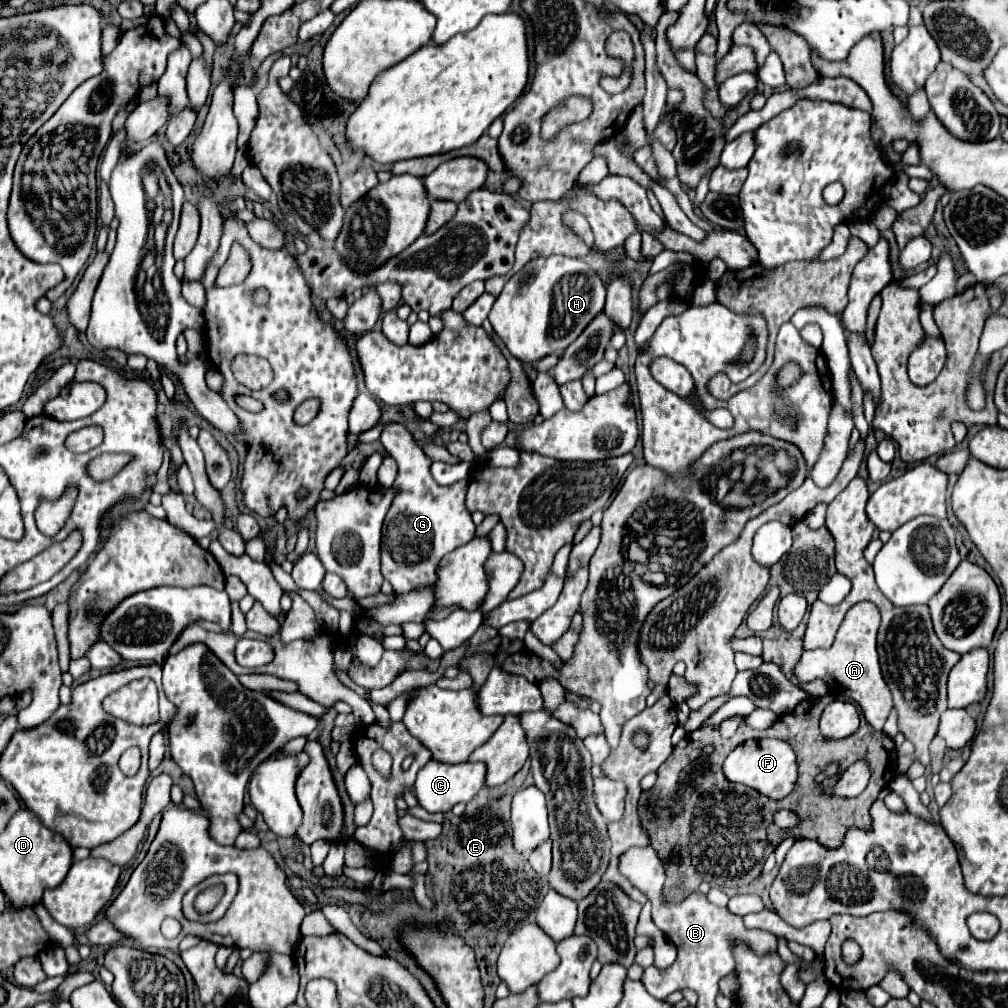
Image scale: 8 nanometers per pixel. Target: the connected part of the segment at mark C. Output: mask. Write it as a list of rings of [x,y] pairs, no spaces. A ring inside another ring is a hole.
[[[431,760],[427,762],[415,782],[415,796],[419,804],[429,810],[429,812],[449,812],[455,804],[459,802],[471,802],[477,792],[485,786],[485,776],[487,776],[487,766],[483,762],[463,762],[463,764],[445,764]]]

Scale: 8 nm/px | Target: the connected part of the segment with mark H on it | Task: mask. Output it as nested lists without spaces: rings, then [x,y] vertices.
[[[549,256],[549,258],[535,258],[523,266],[517,274],[509,278],[503,292],[495,298],[495,304],[489,312],[489,322],[505,344],[505,348],[523,364],[533,364],[549,354],[563,352],[581,332],[583,328],[603,310],[605,304],[605,284],[595,270],[591,270],[579,258],[567,256]]]

